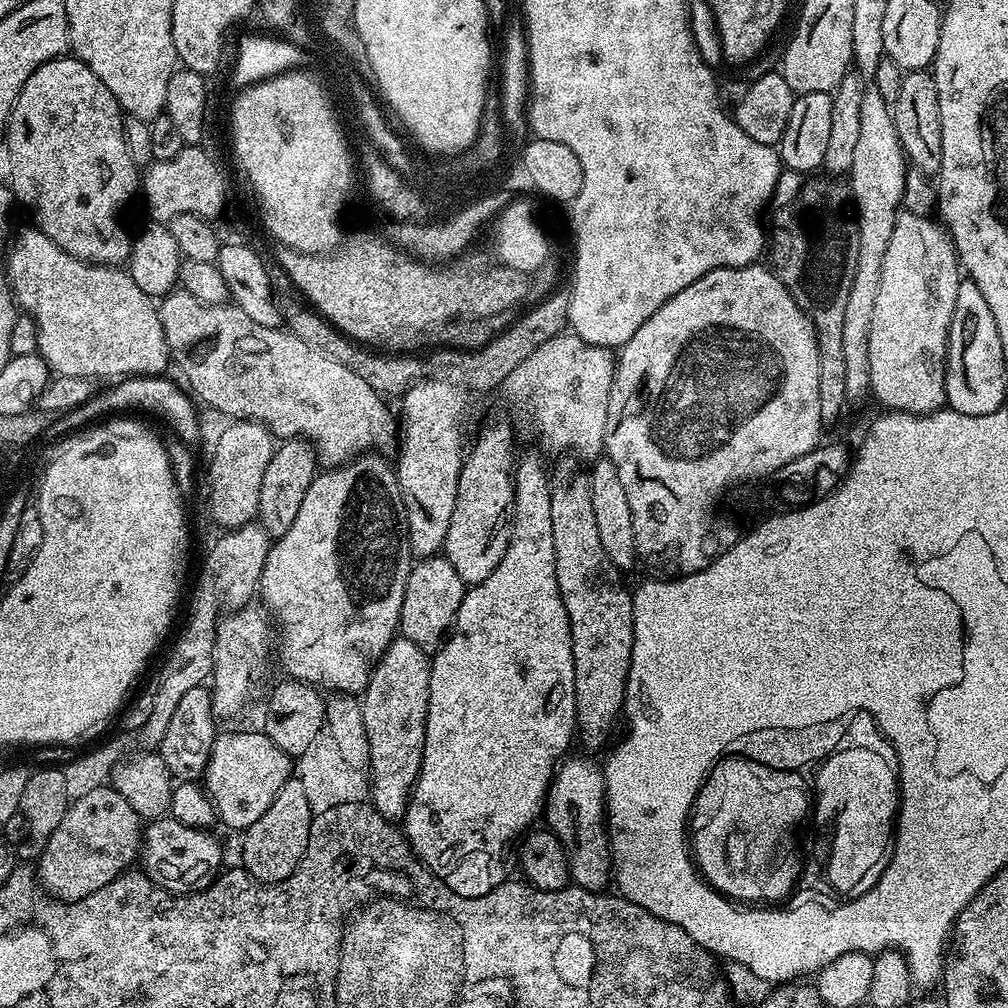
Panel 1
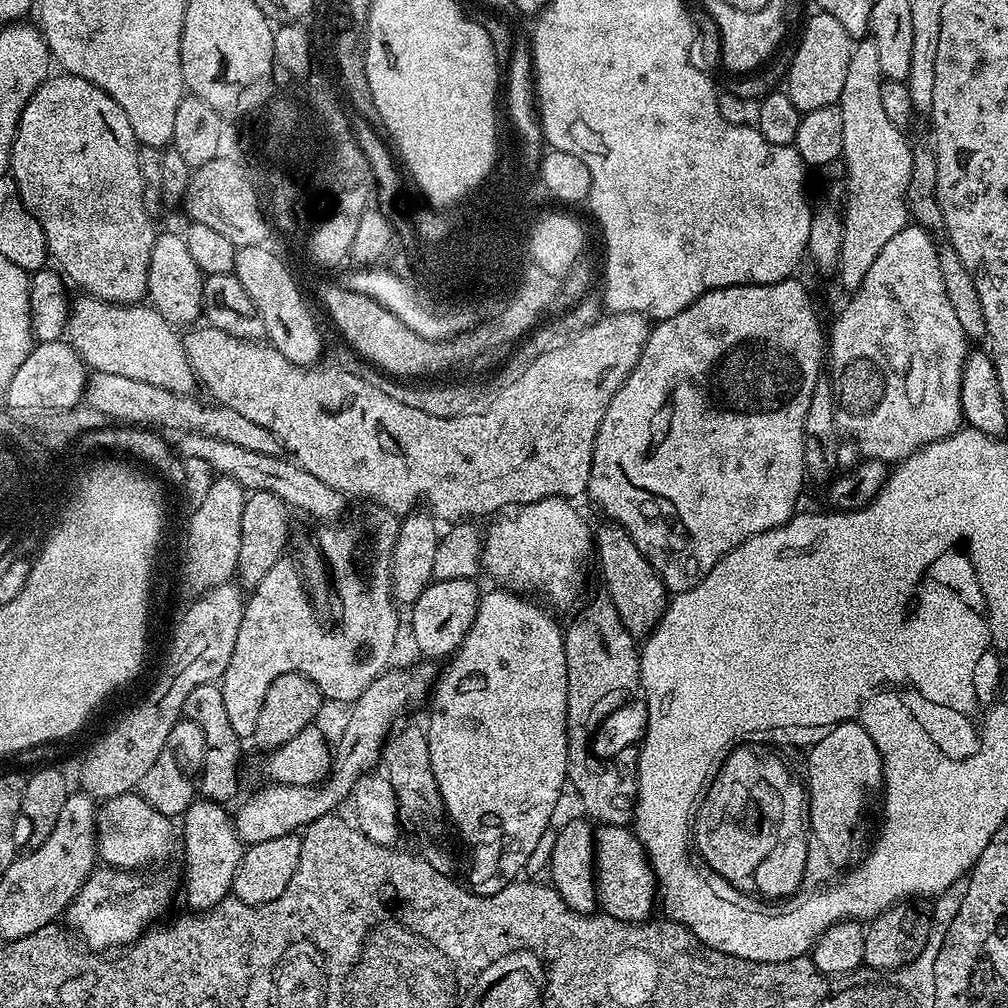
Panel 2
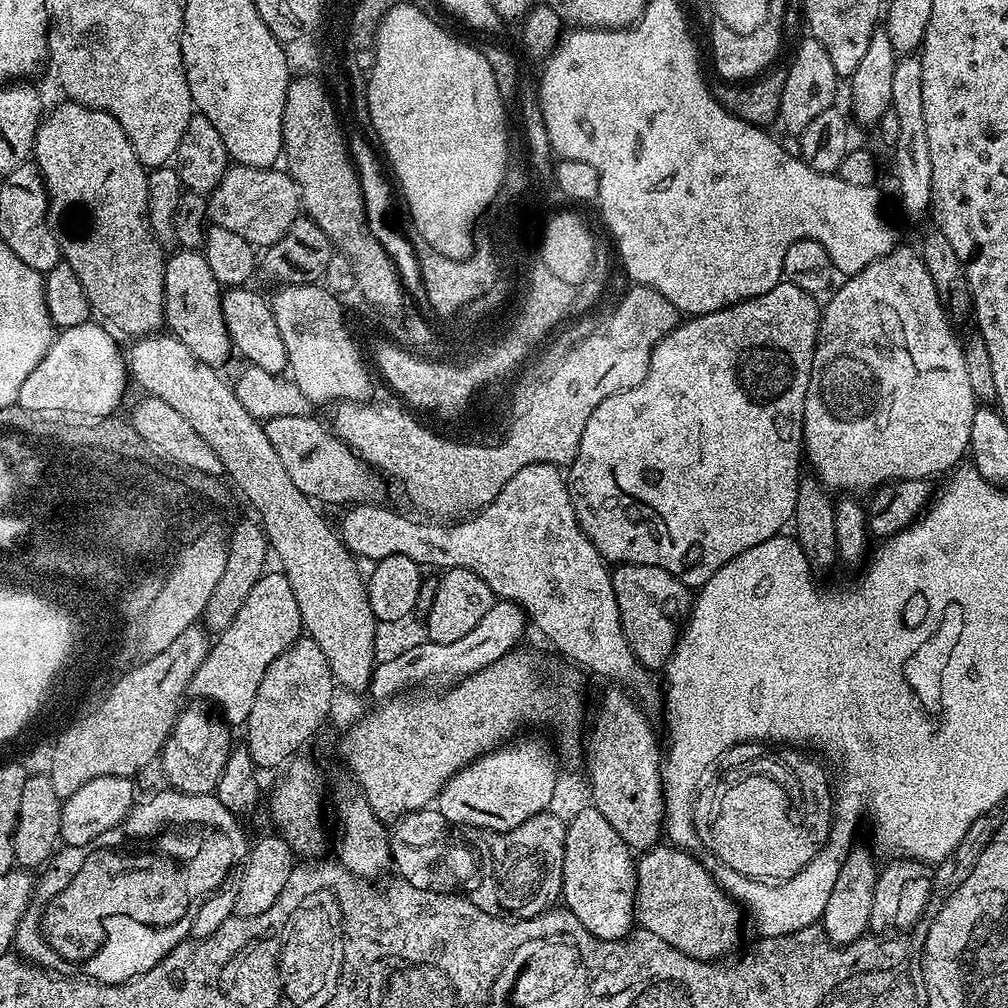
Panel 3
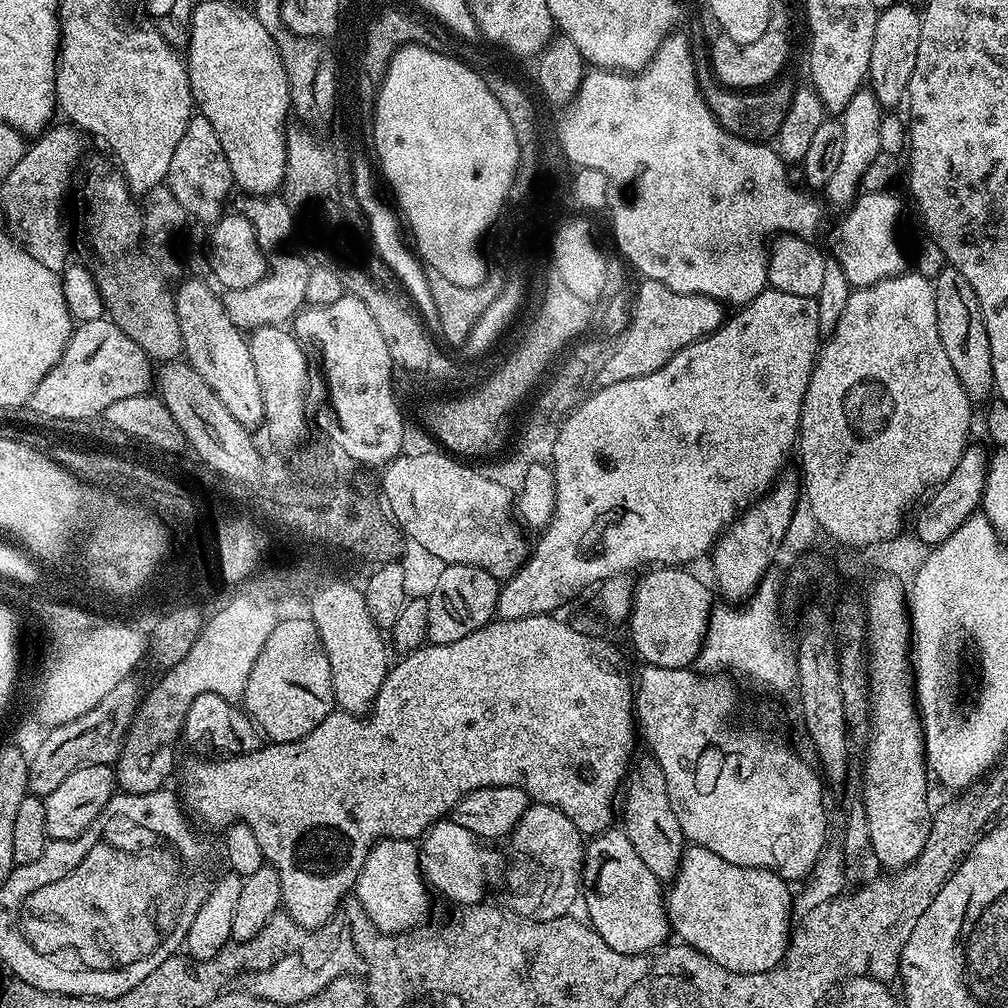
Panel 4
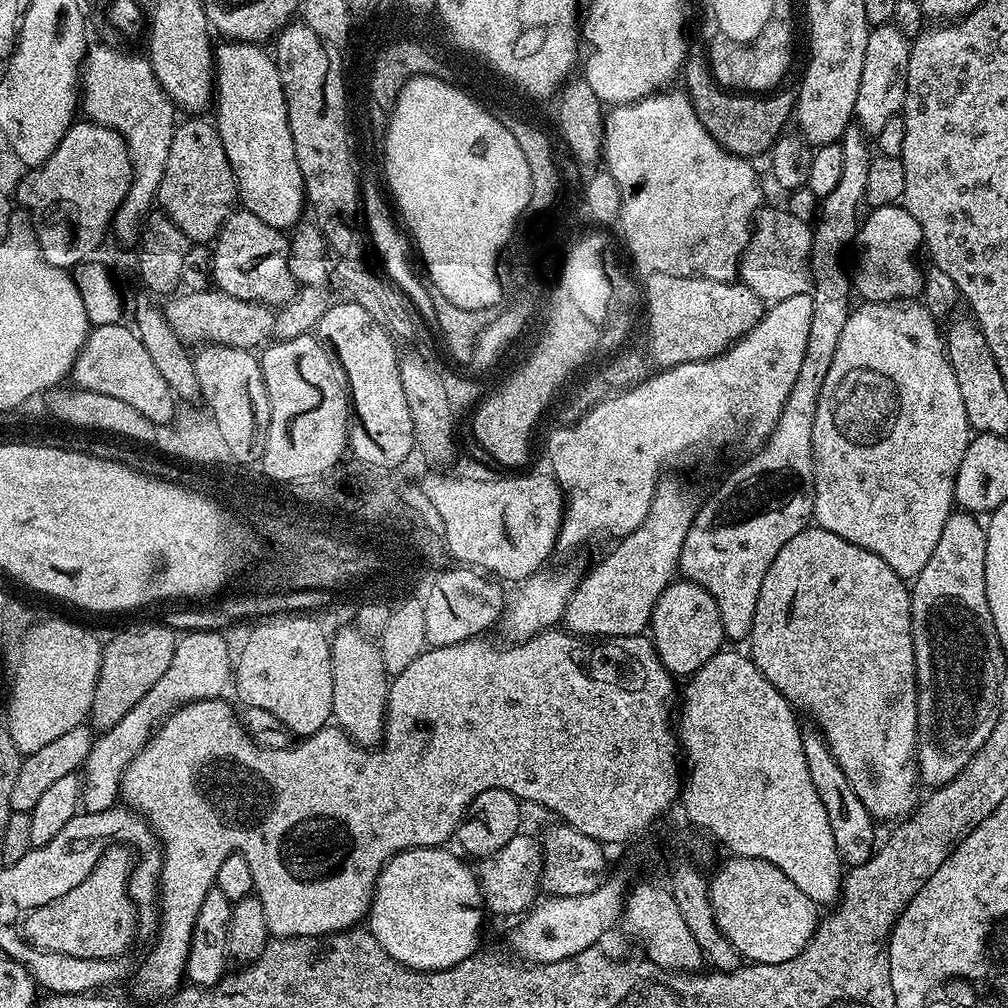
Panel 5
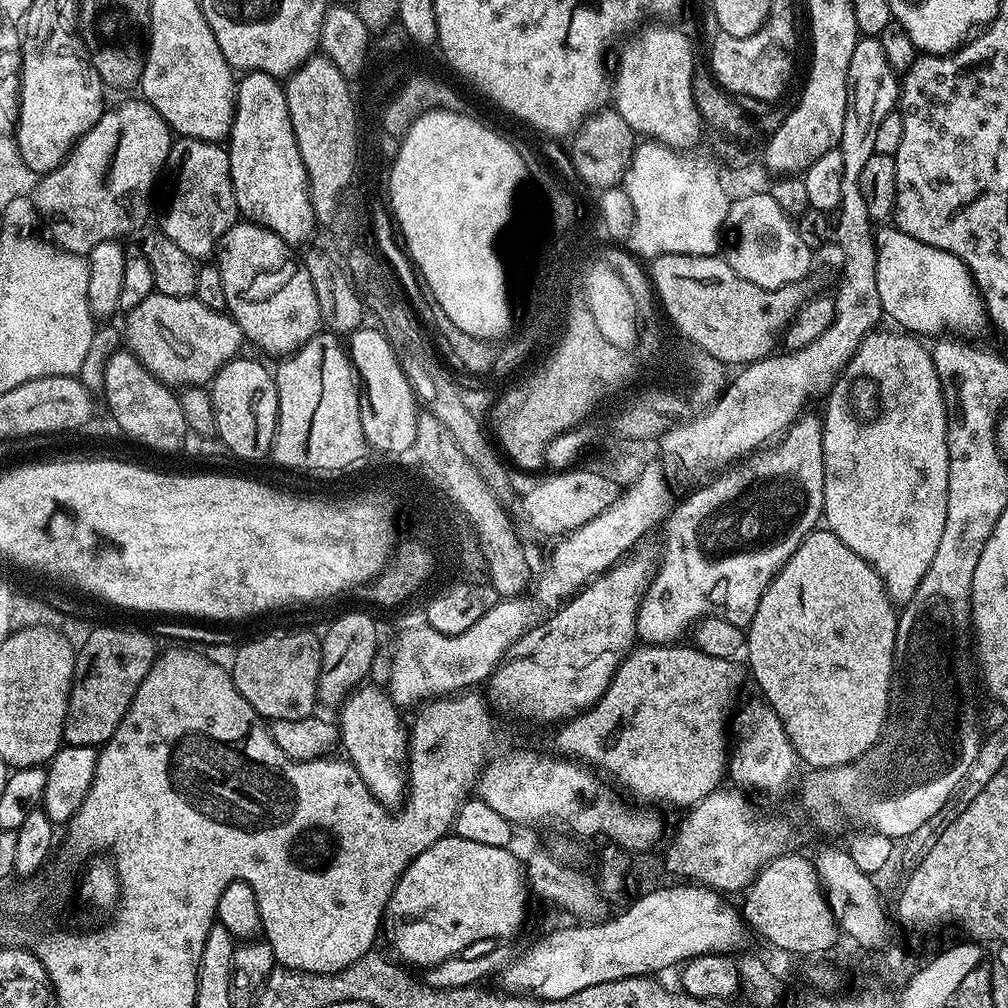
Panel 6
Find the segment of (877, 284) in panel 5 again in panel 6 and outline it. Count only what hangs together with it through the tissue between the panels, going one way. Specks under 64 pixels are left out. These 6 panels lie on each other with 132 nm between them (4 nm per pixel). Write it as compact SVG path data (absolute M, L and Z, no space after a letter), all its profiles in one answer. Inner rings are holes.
M889 226L875 233L876 277L882 310L905 333L940 332L943 328L980 328L986 324L984 299L966 265L954 254L926 246L901 228Z

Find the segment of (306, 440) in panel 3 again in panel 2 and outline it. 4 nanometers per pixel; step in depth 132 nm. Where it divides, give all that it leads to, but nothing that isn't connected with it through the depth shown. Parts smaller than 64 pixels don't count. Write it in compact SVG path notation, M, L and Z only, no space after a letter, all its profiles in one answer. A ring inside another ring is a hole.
M89 371L88 380L84 383L83 403L101 417L109 416L107 419L112 422L129 426L155 426L160 430L180 428L198 432L210 438L234 442L234 446L254 450L254 454L278 456L282 452L280 439L273 432L266 430L266 426L258 426L258 422L250 422L250 418L238 414L238 410L230 410L230 406L215 403L208 398L199 400L196 394L175 392L154 386L151 382L141 382L138 378L126 378L126 374Z

